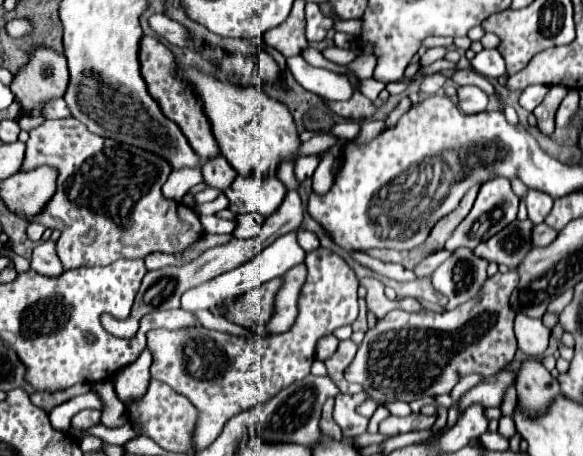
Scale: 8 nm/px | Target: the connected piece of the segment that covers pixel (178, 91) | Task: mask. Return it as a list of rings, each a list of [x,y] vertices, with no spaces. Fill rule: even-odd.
[[[145,35],[139,43],[139,65],[141,65],[143,81],[147,83],[149,95],[159,103],[163,115],[181,127],[181,131],[187,137],[193,151],[201,159],[211,159],[213,155],[219,155],[219,147],[211,133],[211,125],[207,123],[207,117],[205,117],[203,109],[199,107],[199,101],[191,95],[187,85],[177,77],[177,69],[175,69],[177,63],[175,63],[173,53],[163,43],[159,43],[159,39]]]

